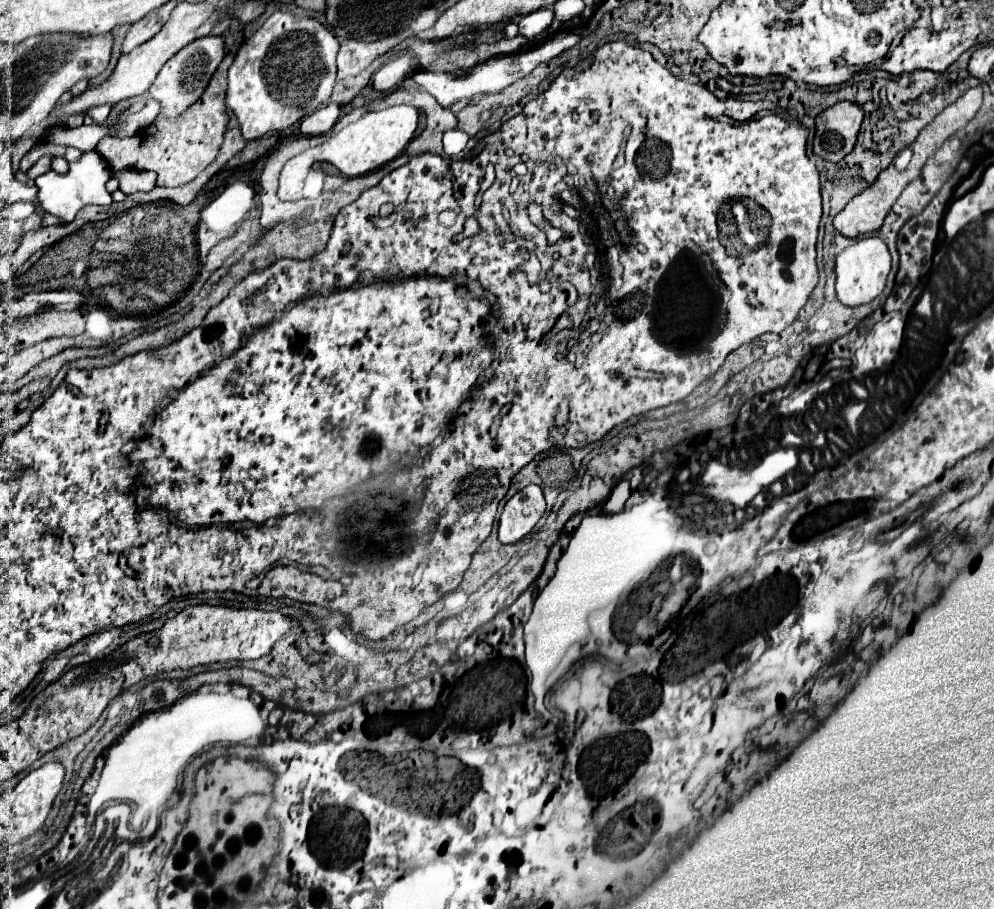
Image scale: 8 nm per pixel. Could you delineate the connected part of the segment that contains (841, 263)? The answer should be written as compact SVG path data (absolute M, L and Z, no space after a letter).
M862 237L836 257L836 295L848 307L858 307L876 299L890 273L890 253L880 237Z

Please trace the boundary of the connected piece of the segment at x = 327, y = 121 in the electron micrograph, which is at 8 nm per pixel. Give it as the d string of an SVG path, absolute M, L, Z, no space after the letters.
M326 103L324 107L316 109L314 113L302 119L300 133L302 135L324 135L336 125L338 117L340 117L340 105Z

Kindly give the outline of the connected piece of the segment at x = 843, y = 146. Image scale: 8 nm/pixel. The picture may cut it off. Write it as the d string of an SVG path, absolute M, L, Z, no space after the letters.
M848 101L824 109L816 117L816 137L812 147L814 155L830 163L842 161L842 157L846 157L856 143L862 115L862 109Z

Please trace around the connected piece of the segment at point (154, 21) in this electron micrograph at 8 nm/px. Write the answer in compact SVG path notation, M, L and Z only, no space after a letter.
M170 1L168 5L162 5L158 11L150 13L150 15L144 17L142 21L134 23L134 25L130 27L130 31L126 33L126 37L124 37L122 55L130 53L130 51L136 49L138 45L142 45L142 43L146 43L148 39L152 39L152 37L164 27L164 23L168 21L168 17L170 17L170 13L172 13L172 9L174 9L176 3L178 3L178 1Z

